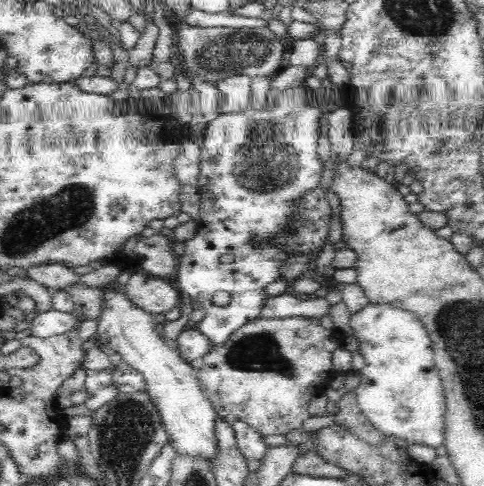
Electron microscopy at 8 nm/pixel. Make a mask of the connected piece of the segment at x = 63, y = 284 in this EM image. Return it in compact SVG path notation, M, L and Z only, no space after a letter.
M57 263L33 267L29 270L28 276L52 294L72 288L76 282L79 282L80 277L73 270Z

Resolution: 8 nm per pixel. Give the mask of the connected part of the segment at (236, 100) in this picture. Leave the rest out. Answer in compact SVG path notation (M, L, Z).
M232 75L213 83L219 92L219 104L223 112L239 111L251 98L252 78L246 75Z

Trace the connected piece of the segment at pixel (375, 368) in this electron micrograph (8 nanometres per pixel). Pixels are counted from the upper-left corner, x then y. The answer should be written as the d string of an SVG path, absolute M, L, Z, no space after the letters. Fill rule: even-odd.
M368 304L350 316L365 367L355 388L364 416L384 435L398 436L409 445L437 448L443 444L444 389L433 366L431 342L424 328L406 312L387 304ZM430 368L430 370L428 370Z

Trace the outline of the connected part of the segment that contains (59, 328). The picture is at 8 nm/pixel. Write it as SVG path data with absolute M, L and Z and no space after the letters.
M53 308L46 312L39 312L28 324L26 332L28 332L28 336L36 338L50 338L71 329L74 321L74 311L62 312Z

